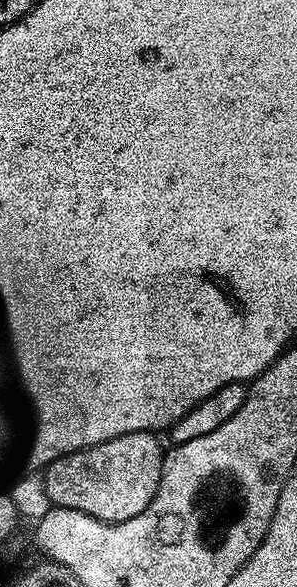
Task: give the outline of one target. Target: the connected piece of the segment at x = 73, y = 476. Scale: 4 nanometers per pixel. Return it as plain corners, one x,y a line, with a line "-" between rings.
129,433
56,459
44,470
51,506
79,509
101,521
140,515
160,487
164,448
156,438
154,433

